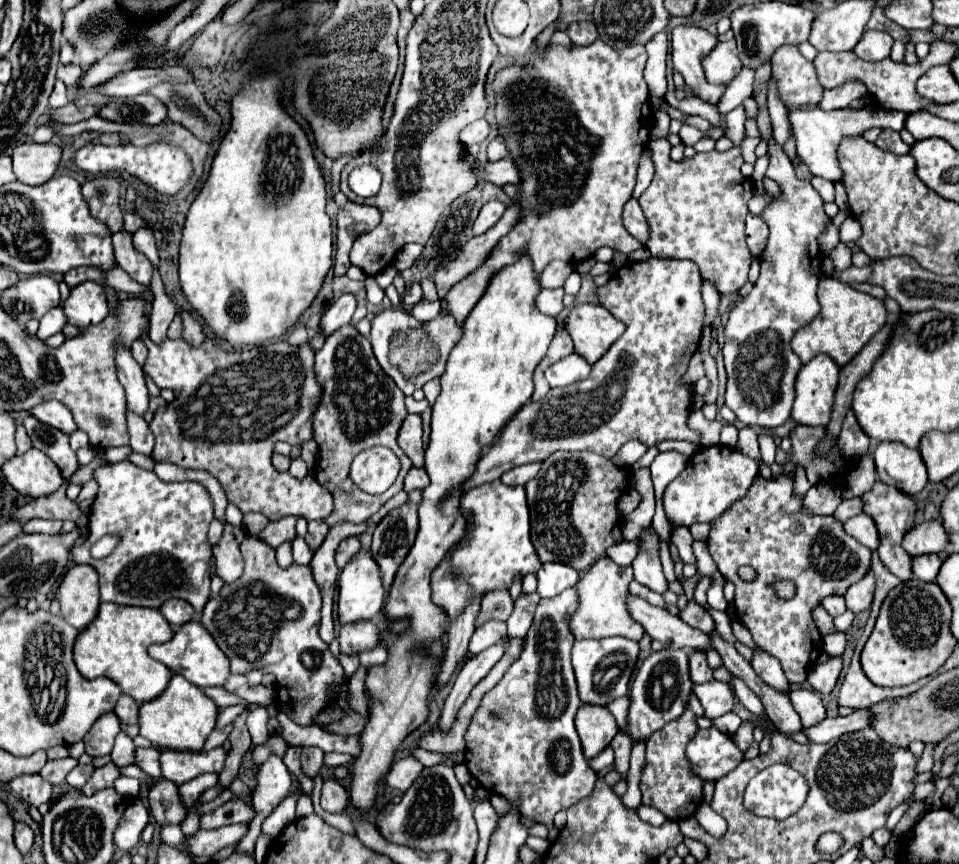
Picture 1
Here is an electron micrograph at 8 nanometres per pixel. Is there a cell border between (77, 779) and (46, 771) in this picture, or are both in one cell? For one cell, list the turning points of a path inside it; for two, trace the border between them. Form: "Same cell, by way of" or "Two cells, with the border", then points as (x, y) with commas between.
Two cells, with the border (66, 783), (66, 777), (69, 775), (69, 772), (71, 772), (71, 770), (73, 770), (75, 766), (78, 766), (78, 764)

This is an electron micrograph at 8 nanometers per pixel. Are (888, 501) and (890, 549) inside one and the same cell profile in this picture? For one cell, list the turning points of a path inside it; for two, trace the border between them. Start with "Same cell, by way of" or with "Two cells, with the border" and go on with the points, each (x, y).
Same cell, by way of (892, 526)

